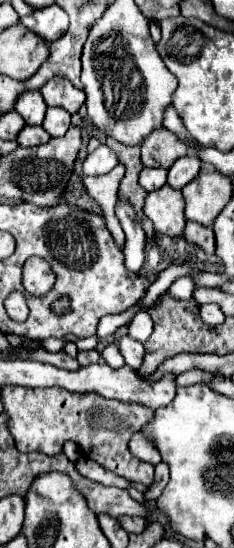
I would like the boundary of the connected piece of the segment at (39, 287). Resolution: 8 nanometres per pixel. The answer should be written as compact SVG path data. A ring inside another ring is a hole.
M32 256L32 260L28 260L24 264L24 288L30 294L34 294L34 296L46 294L54 286L54 280L56 280L54 272L46 260Z

